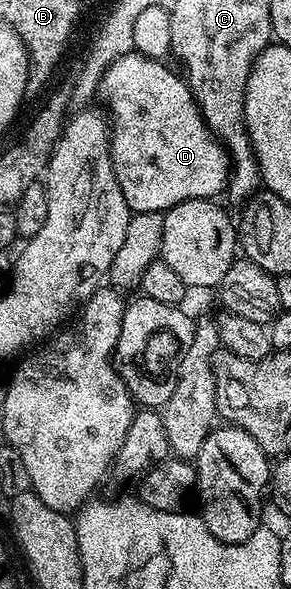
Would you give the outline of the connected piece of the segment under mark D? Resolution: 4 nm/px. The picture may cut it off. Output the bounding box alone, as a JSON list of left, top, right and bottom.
[98,53,231,214]

